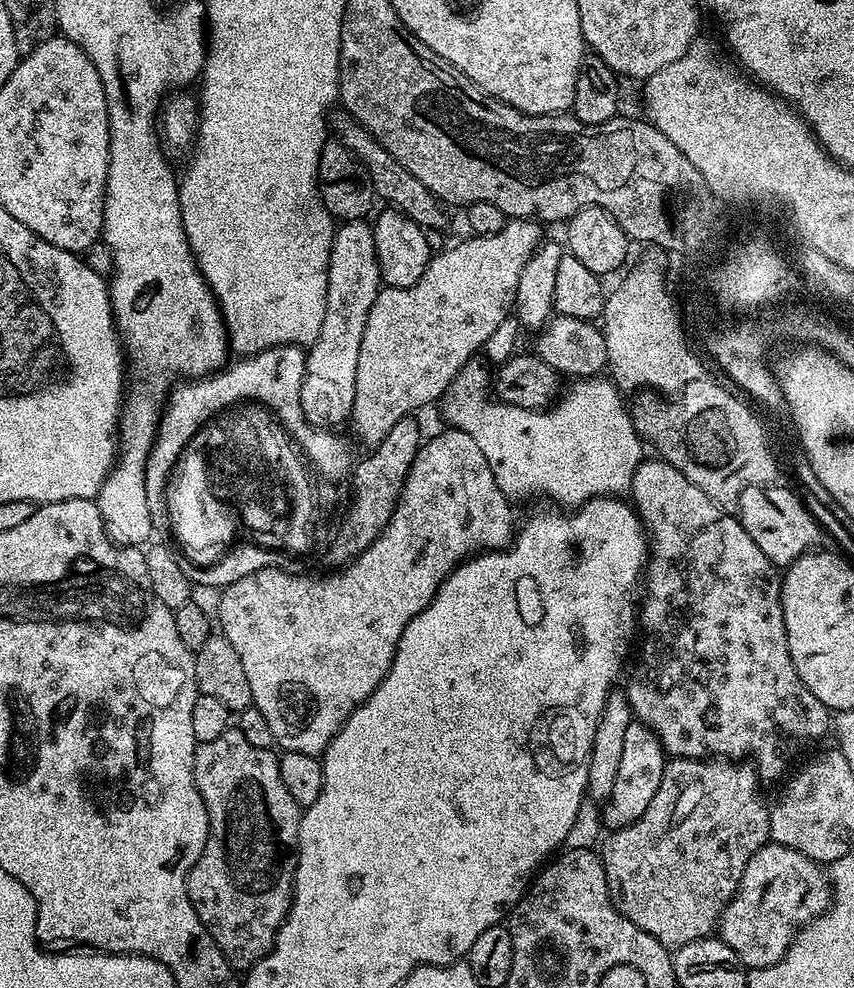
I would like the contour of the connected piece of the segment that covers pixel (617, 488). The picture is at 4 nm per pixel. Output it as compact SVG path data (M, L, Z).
M473 358L464 365L464 369L456 375L454 382L439 401L438 409L448 419L447 423L451 427L460 428L470 434L470 438L474 438L474 443L478 445L478 450L482 450L486 462L490 462L490 474L494 474L498 490L502 490L509 501L517 502L523 496L541 492L542 495L557 500L560 503L557 505L579 506L598 496L619 497L631 489L634 470L638 470L645 455L645 445L636 432L625 397L611 379L577 379L577 392L565 400L557 399L547 410L519 408L499 402L484 404L484 391L487 388L489 391L490 376L489 373L488 376L484 373L484 368L478 361L479 359Z

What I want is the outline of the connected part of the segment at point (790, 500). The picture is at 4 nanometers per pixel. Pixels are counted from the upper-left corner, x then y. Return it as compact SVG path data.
M753 486L742 490L738 501L738 519L746 534L754 538L758 550L777 566L793 564L820 540L820 528L808 508L788 488L777 486Z

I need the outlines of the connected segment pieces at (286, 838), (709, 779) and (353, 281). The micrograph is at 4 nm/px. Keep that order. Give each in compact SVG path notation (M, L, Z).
M229 730L218 734L214 742L206 742L199 745L195 752L194 766L192 773L195 776L195 786L202 794L203 804L206 806L208 818L208 840L204 847L203 854L199 856L198 862L188 872L188 897L195 906L195 912L199 920L206 925L208 932L214 938L216 944L224 952L224 957L228 963L236 970L247 970L252 967L256 961L261 960L266 953L272 949L272 943L276 941L278 930L283 926L284 919L292 909L292 898L294 895L294 885L296 883L296 858L298 855L298 830L300 829L300 818L302 809L294 798L290 798L290 790L282 782L279 757L272 748L255 748L242 738L238 730Z
M724 758L702 760L669 759L664 766L662 782L658 786L658 794L654 794L654 799L650 802L650 806L646 806L642 818L638 818L624 828L609 831L599 845L598 855L600 861L604 864L608 893L612 895L612 903L615 904L617 910L626 918L630 918L630 922L634 922L634 926L638 926L642 930L646 930L646 934L658 938L658 942L662 942L662 946L669 950L681 948L695 940L711 937L714 929L717 927L721 912L724 911L724 908L732 900L733 896L740 890L740 879L746 870L746 862L750 862L753 854L763 844L769 843L770 840L770 808L768 804L764 805L764 800L760 797L760 787L762 787L762 781L757 776L755 767L748 762L729 762Z
M367 219L341 223L332 240L328 263L326 314L320 323L318 338L307 349L304 358L304 385L300 401L305 418L318 429L339 429L339 424L351 417L362 330L366 330L370 306L374 306L374 298L381 287L372 224Z

